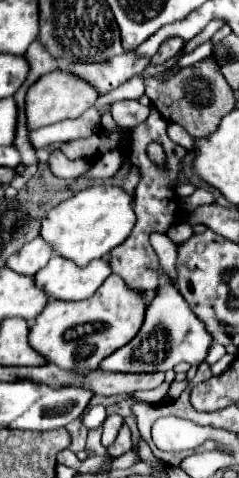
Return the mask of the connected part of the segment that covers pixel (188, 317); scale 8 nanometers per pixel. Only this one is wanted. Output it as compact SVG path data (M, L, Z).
M160 270L160 282L156 296L146 306L146 318L140 332L114 354L102 360L102 370L116 370L116 372L166 372L172 370L178 362L188 362L190 366L200 366L208 350L214 342L212 334L206 330L206 324L192 312L186 304L182 294L178 292L176 284Z

